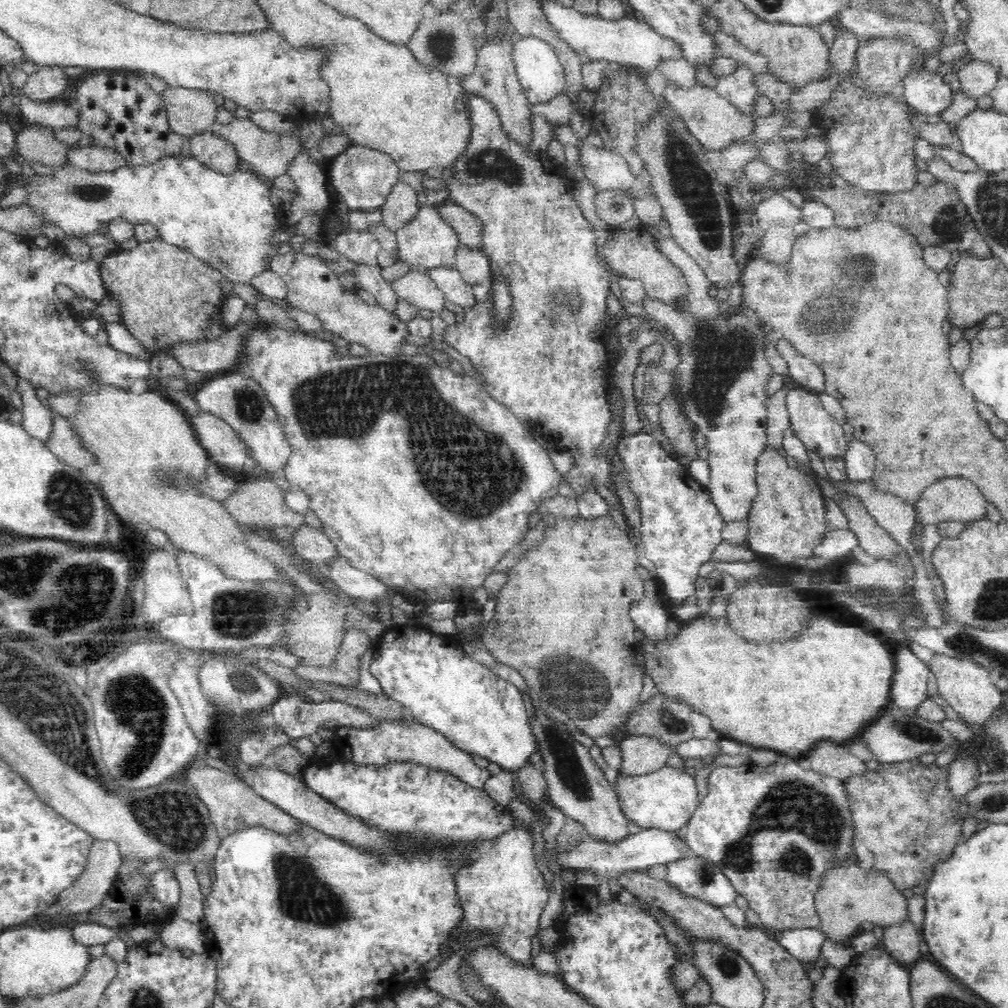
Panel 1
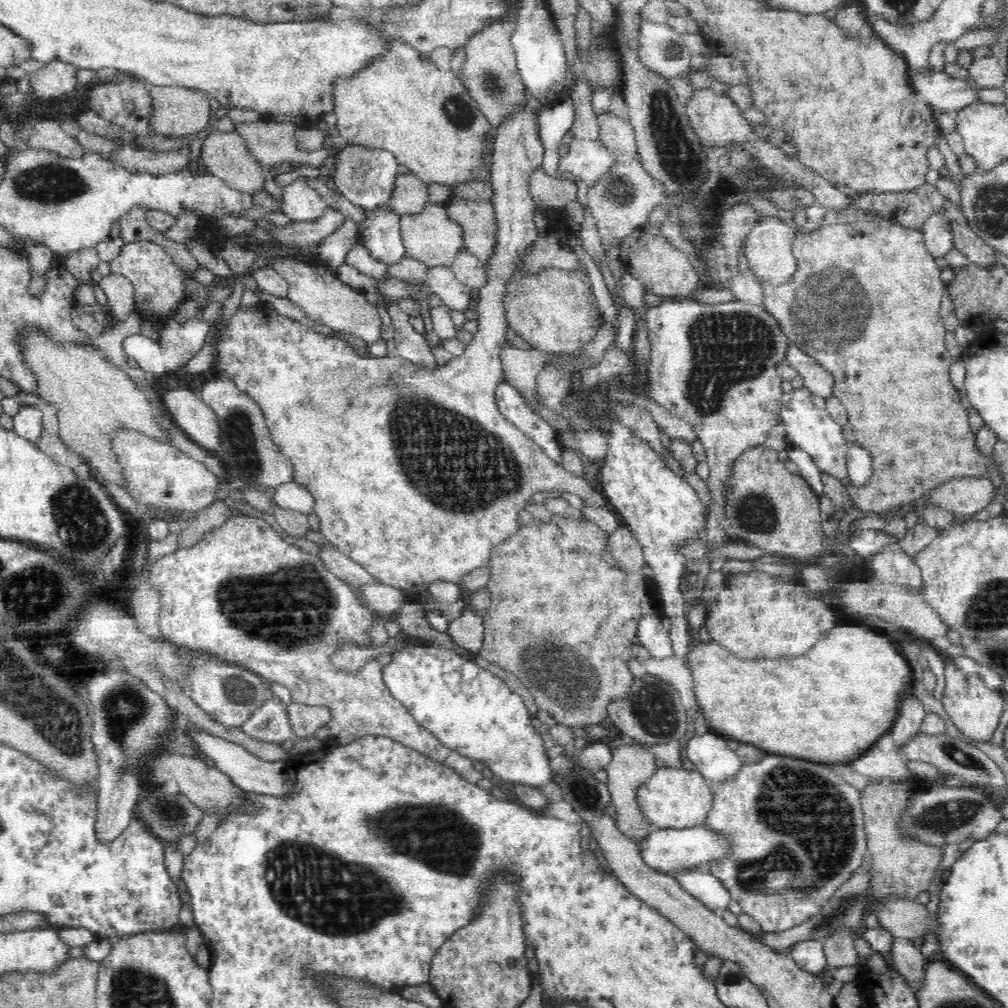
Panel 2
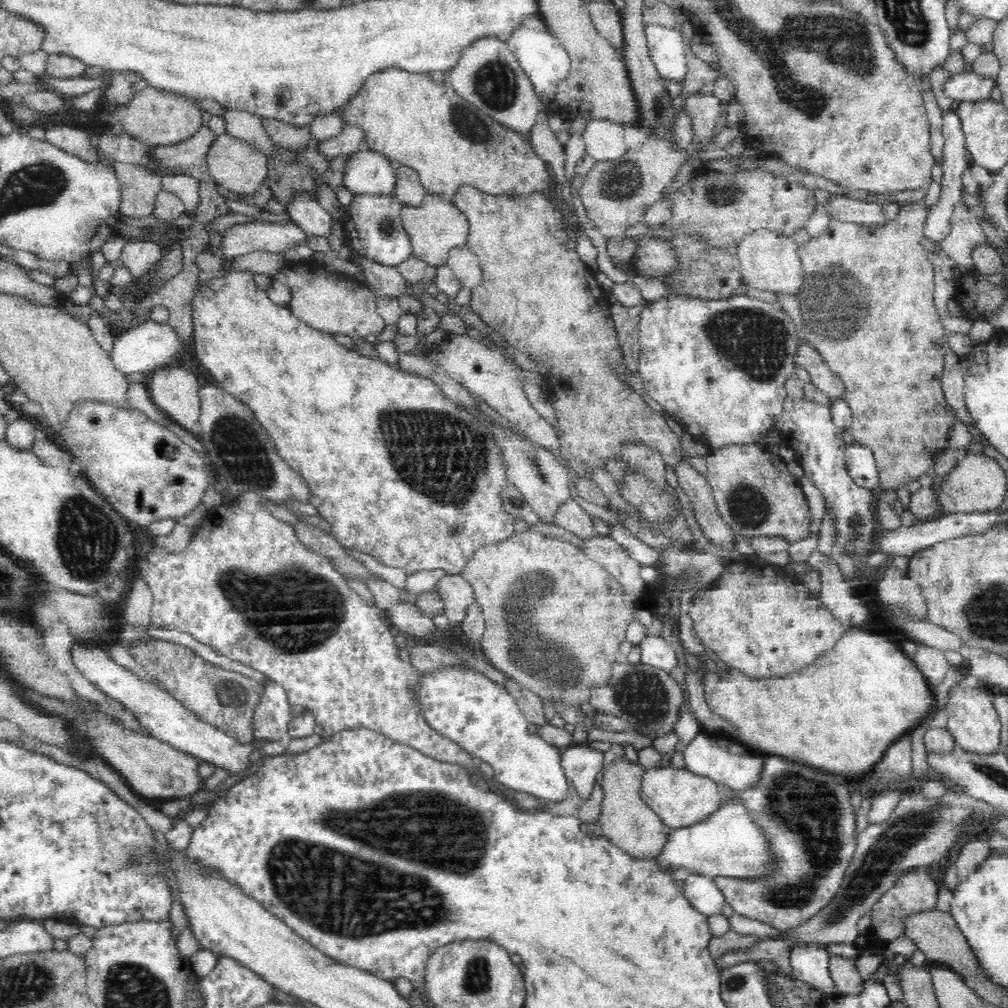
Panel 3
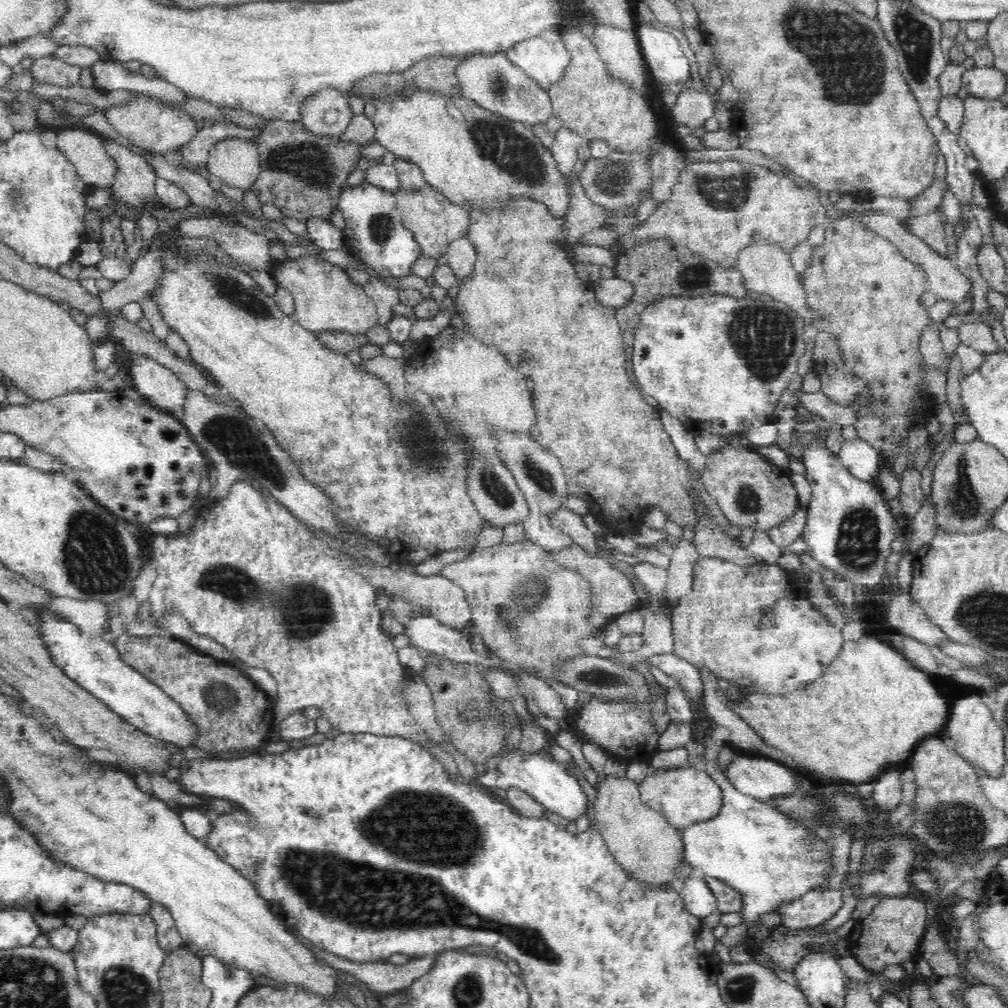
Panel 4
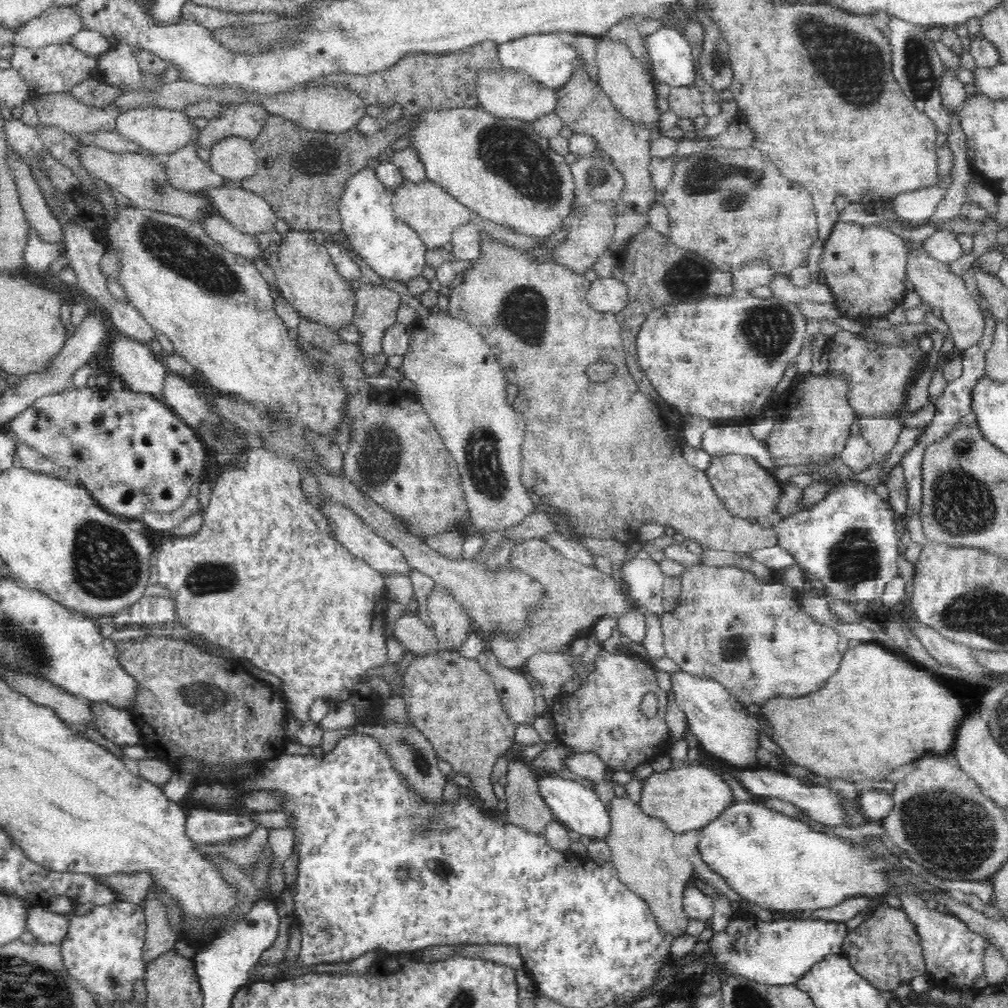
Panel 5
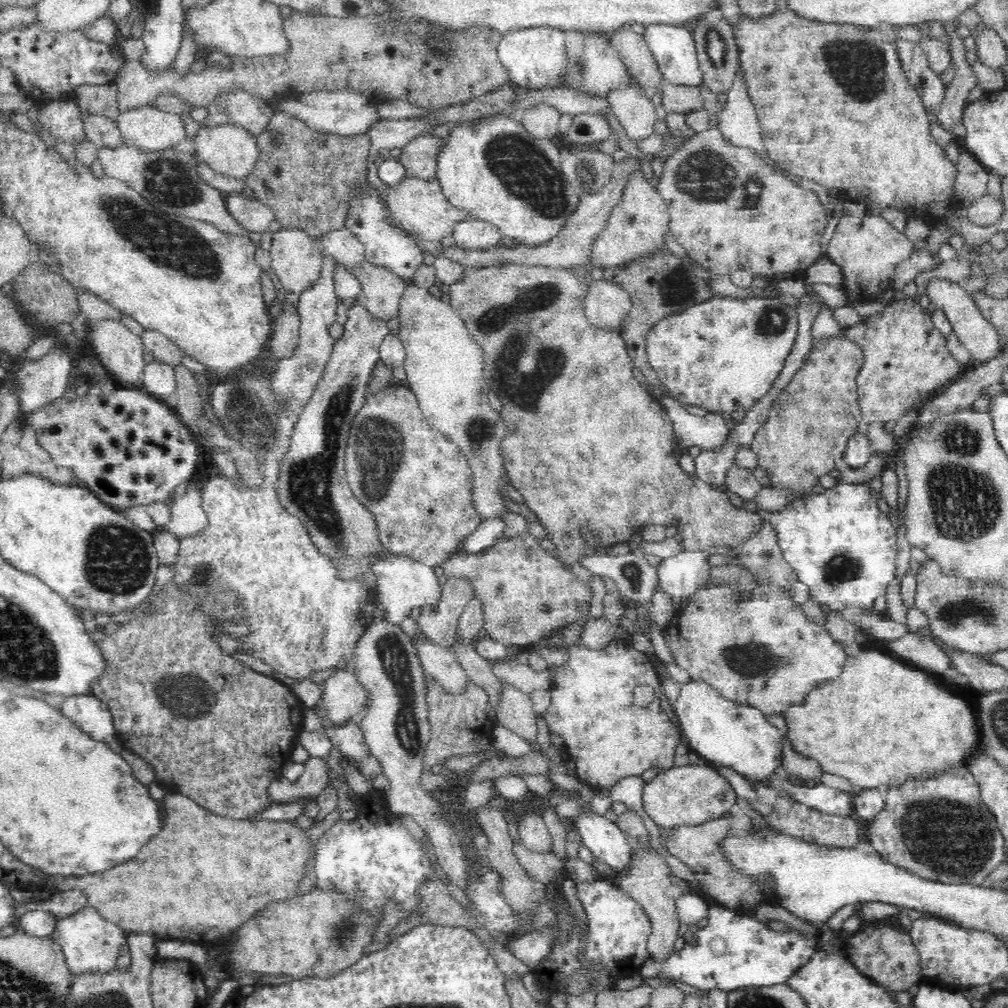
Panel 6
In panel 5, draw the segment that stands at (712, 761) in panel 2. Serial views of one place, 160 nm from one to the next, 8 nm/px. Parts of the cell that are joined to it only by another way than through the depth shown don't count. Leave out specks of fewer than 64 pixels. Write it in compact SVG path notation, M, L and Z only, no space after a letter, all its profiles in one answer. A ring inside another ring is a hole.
M747 767L740 770L738 774L740 784L755 798L775 798L792 804L798 808L805 810L807 815L812 820L817 820L822 824L831 824L832 826L840 826L844 824L844 817L842 817L842 809L840 809L840 801L836 797L836 793L828 791L826 787L818 787L806 785L800 782L799 778L790 776L786 772L772 770L766 767Z

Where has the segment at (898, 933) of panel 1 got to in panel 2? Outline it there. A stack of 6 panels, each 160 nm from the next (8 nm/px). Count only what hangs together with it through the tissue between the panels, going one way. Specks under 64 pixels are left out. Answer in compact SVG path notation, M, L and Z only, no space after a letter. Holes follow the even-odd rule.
M894 937L890 954L892 955L891 966L904 977L906 983L915 992L918 991L924 981L924 964L927 963L921 950L915 948L912 940L908 938Z

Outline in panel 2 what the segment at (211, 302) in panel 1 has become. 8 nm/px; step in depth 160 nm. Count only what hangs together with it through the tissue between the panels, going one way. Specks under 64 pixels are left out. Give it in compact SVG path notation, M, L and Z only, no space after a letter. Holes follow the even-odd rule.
M141 241L124 245L119 255L109 262L109 269L114 275L128 278L134 285L135 312L142 322L149 320L153 333L174 317L180 304L192 300L186 293L184 281L194 279L193 273L182 270L160 244Z

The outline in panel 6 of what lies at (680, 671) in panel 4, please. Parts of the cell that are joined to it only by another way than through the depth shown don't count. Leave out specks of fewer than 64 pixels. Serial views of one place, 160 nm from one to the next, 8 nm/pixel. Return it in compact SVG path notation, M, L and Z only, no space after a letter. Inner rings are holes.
M693 679L680 688L680 696L674 702L673 710L680 724L684 743L700 756L702 762L709 760L717 766L730 767L746 778L754 789L764 782L776 779L776 770L782 766L783 734L780 729L768 722L760 710L724 698L707 682Z

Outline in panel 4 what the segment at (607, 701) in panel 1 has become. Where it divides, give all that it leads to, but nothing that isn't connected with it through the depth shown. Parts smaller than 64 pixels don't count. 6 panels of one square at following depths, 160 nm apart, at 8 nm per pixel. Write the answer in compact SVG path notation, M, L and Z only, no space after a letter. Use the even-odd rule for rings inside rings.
M530 538L510 544L502 542L488 548L476 548L464 560L441 568L438 574L464 589L471 608L472 624L481 632L483 643L491 656L497 656L509 664L514 664L528 674L535 676L540 672L540 678L558 682L561 681L559 674L570 661L587 655L580 641L585 638L603 640L607 626L615 621L617 616L613 614L604 618L591 616L597 599L590 581L586 581L586 577L577 568L562 566L556 562L553 554L554 552L538 546Z

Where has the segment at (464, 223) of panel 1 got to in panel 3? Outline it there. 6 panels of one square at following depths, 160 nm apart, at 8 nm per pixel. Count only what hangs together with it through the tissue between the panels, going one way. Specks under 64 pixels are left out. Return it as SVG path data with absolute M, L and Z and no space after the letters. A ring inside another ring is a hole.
M470 185L460 186L456 194L450 200L456 209L462 211L468 219L469 234L467 237L466 246L478 257L483 274L481 283L474 287L472 291L472 306L471 308L478 312L479 317L494 330L500 332L514 348L518 348L522 352L532 354L532 358L536 362L546 362L548 366L552 366L552 376L550 376L550 392L554 396L554 408L558 414L558 436L560 436L561 457L565 460L570 460L570 468L576 470L576 474L582 478L586 474L586 468L604 467L605 461L612 458L614 454L620 454L624 441L636 441L636 443L644 443L644 445L656 449L662 453L664 463L668 466L675 467L684 460L682 457L682 448L680 445L680 437L671 432L671 428L664 420L664 417L656 412L632 387L626 382L623 382L614 370L619 365L624 365L624 357L622 349L619 345L619 338L616 336L616 329L612 315L610 314L610 304L607 298L607 293L600 287L596 281L595 273L581 261L579 254L575 251L568 252L566 250L566 222L562 220L560 209L554 209L552 202L548 201L544 194L532 193L531 195L509 194L508 196L490 196L476 187Z

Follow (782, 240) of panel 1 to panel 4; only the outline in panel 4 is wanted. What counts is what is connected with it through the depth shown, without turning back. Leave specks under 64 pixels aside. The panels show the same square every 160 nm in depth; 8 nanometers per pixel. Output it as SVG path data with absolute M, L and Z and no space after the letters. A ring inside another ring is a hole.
M757 241L746 246L739 252L736 267L740 270L744 286L748 290L752 290L758 297L784 302L800 316L806 316L805 324L812 322L810 312L808 312L807 292L802 279L794 268L790 253L785 253L780 245L776 245L774 242Z

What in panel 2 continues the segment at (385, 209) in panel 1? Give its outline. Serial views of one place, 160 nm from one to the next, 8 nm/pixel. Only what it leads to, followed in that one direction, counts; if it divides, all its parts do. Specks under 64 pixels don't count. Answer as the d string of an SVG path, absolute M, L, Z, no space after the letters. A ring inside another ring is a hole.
M414 173L398 175L388 207L400 216L418 214L428 200L428 184Z

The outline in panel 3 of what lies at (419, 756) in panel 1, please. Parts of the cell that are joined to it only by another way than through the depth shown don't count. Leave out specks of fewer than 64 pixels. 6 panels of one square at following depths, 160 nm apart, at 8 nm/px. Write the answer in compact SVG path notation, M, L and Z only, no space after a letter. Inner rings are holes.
M245 491L242 498L238 497L236 504L224 506L224 512L228 512L228 514L224 514L220 522L212 524L212 528L208 532L198 532L184 550L171 552L158 545L152 548L148 554L148 575L145 576L147 585L153 594L151 624L160 629L178 630L191 634L198 642L211 646L217 654L227 656L265 674L270 681L277 682L286 689L288 702L292 706L296 704L296 706L302 706L312 711L317 724L323 726L324 732L328 736L345 730L370 729L384 734L385 737L391 738L393 741L411 746L430 758L439 759L440 762L456 763L464 767L469 776L477 774L470 753L462 749L452 739L436 733L424 719L422 707L418 705L418 671L410 662L400 659L400 650L394 644L394 638L390 632L392 625L384 619L383 611L377 605L367 605L360 594L348 587L327 557L301 543L295 530L292 529L292 525L263 510L260 500L261 498L252 491Z

